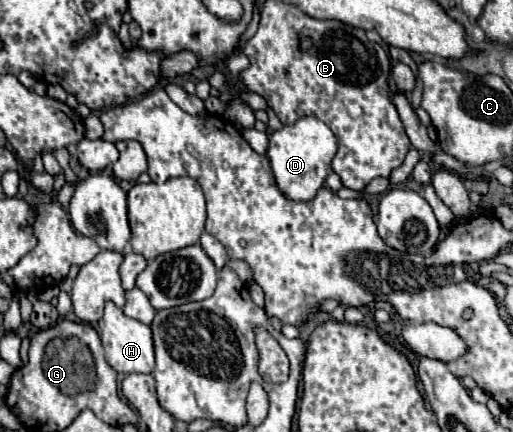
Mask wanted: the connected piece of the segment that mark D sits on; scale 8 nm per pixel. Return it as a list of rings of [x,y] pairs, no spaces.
[[[306,116],[306,118],[298,118],[294,124],[286,124],[280,130],[274,130],[268,138],[266,156],[270,160],[278,188],[290,200],[308,202],[324,186],[336,150],[338,150],[338,142],[332,130],[322,120]]]

